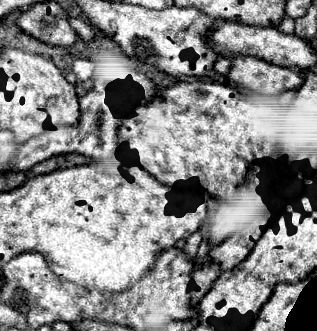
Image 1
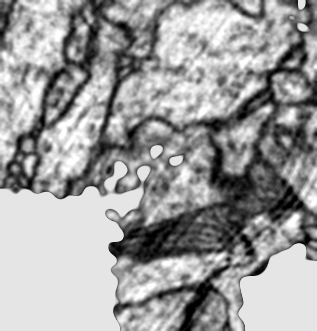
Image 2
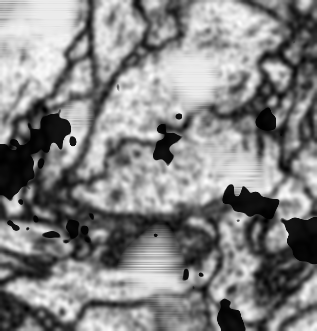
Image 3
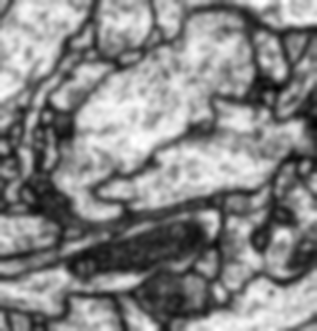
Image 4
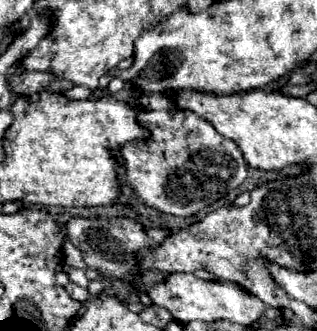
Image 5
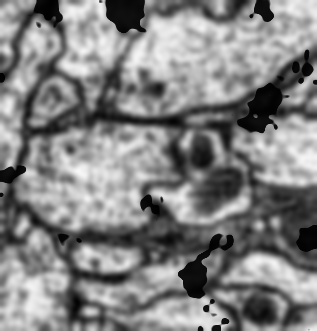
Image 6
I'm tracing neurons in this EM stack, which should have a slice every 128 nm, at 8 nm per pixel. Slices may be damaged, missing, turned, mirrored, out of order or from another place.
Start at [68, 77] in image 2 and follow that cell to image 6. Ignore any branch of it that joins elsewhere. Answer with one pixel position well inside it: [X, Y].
[56, 96]

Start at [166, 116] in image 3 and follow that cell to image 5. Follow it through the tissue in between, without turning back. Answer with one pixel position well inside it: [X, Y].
[240, 45]

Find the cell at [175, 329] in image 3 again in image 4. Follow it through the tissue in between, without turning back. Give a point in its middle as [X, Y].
[166, 295]

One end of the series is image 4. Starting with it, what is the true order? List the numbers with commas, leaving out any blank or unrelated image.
4, 3, 2, 1, 6, 5

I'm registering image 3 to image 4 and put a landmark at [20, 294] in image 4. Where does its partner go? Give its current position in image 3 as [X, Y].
[30, 288]

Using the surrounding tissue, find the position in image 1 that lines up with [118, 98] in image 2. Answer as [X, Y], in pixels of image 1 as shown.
[193, 221]

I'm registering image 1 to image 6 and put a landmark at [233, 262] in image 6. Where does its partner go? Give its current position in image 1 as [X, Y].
[136, 23]

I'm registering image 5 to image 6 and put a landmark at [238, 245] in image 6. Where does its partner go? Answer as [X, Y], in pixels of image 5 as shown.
[228, 227]

